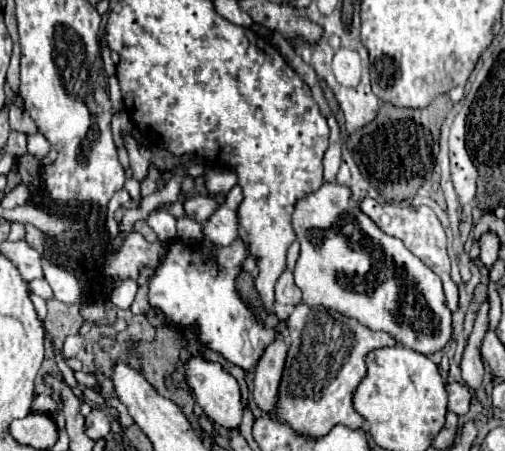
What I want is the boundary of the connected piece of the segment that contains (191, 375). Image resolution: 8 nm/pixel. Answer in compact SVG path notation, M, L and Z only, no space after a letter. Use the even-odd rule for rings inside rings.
M190 356L186 366L184 366L184 380L192 388L196 404L204 410L204 414L212 422L216 422L224 428L238 428L240 426L240 422L242 422L242 402L240 402L238 382L230 372L226 372L222 368L222 364L210 362L202 356Z

